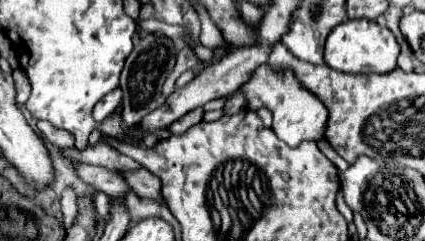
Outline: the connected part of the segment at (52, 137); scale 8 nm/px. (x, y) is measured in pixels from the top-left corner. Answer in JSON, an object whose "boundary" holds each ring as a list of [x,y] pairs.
{"boundary":[[[38,122],[36,126],[44,134],[44,138],[50,140],[54,146],[58,146],[58,148],[70,148],[70,146],[74,146],[74,136],[70,136],[66,130],[54,128],[50,122]]]}

